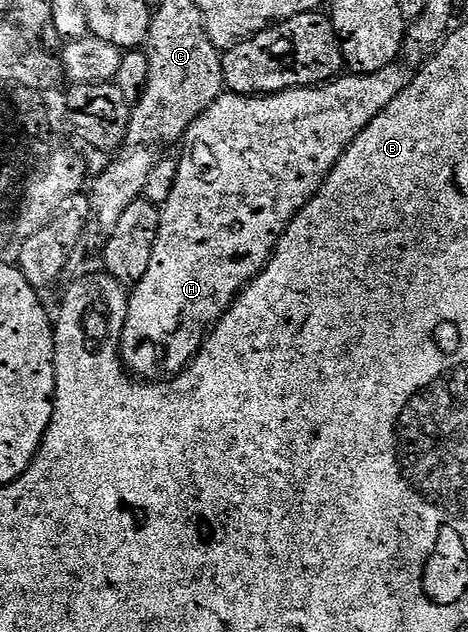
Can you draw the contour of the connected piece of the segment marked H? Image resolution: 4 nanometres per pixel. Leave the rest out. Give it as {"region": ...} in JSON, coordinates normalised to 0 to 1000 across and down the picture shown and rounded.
{"region":[[[846,97],[799,117],[739,116],[684,136],[643,136],[635,142],[605,142],[598,149],[526,152],[476,146],[404,198],[391,229],[412,239],[395,237],[387,247],[382,245],[378,283],[365,297],[363,313],[340,332],[344,353],[335,356],[335,378],[323,399],[323,415],[314,418],[314,430],[301,438],[301,445],[282,454],[284,467],[278,468],[276,486],[267,491],[267,517],[259,522],[254,565],[278,593],[301,601],[353,601],[363,595],[385,592],[419,566],[421,555],[429,552],[442,530],[472,508],[472,502],[498,483],[509,465],[566,426],[592,392],[592,381],[618,359],[620,348],[632,342],[637,332],[645,332],[677,309],[686,293],[694,290],[694,280],[712,271],[712,263],[737,245],[737,236],[761,222],[767,209],[776,209],[776,203],[784,203],[784,196],[793,196],[793,190],[801,190],[801,184],[810,184],[810,177],[827,171],[827,165],[844,158],[844,152],[853,152],[882,131],[885,112],[857,103],[855,97]]]}

